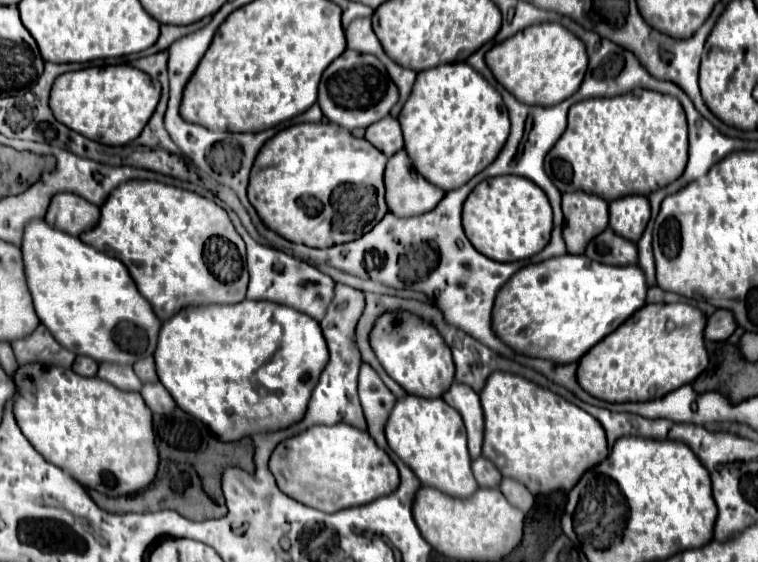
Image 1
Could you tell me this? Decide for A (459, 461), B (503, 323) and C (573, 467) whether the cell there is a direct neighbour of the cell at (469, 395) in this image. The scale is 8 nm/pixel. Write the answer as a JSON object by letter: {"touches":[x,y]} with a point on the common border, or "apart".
{"A":{"touches":[463,424]},"B":"apart","C":{"touches":[483,423]}}

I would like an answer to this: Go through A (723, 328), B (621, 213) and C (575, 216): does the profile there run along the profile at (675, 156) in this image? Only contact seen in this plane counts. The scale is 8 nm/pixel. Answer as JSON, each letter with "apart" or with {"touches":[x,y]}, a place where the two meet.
{"A":"apart","B":{"touches":[629,194]},"C":{"touches":[587,192]}}

